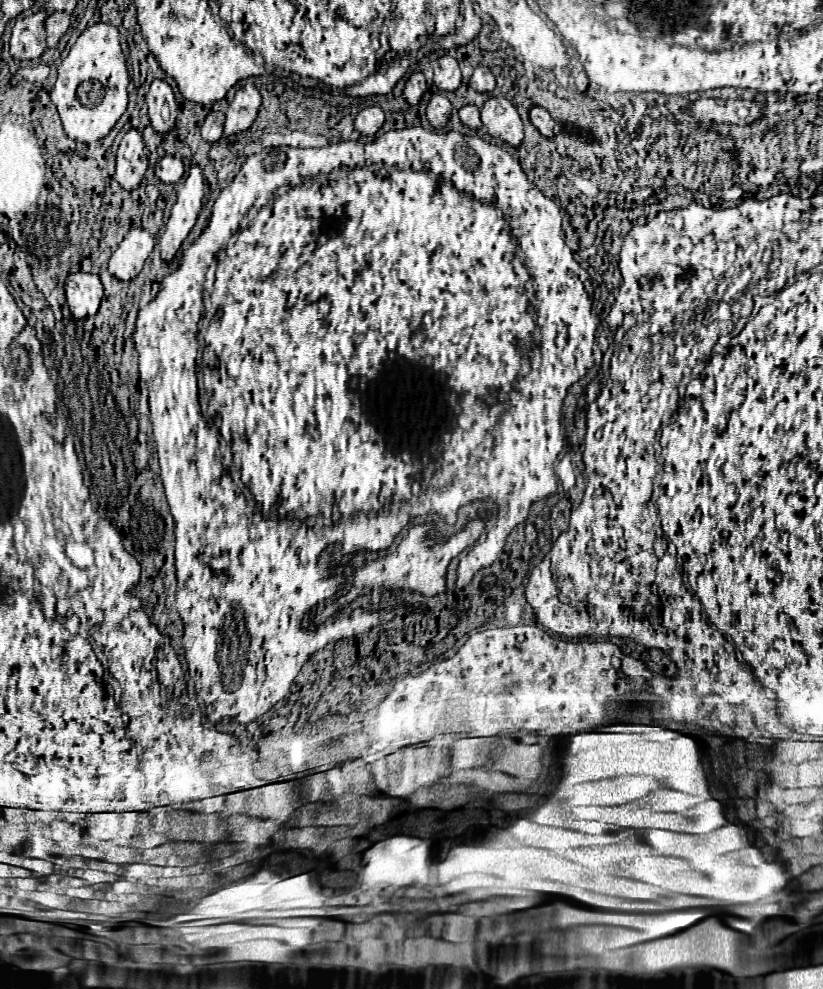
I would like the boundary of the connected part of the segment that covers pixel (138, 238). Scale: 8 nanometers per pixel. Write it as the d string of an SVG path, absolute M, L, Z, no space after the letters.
M132 228L108 262L110 274L122 282L134 280L140 274L154 244L156 240L146 230Z

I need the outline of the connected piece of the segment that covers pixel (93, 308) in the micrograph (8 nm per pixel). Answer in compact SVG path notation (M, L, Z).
M84 272L70 274L66 278L64 290L66 290L70 312L76 320L94 316L98 312L100 300L104 296L104 286L100 282L100 276L84 274Z

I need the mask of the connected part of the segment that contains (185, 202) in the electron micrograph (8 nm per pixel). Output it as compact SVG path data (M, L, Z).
M192 164L184 186L178 190L178 200L172 208L166 232L160 236L160 256L164 262L170 262L176 256L182 242L196 224L198 212L202 208L202 196L204 196L202 170L198 164Z

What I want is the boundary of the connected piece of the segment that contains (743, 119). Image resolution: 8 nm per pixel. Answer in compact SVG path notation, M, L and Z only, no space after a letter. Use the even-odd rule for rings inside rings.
M700 98L690 106L698 120L716 124L752 124L762 118L762 106L754 100L712 100Z

